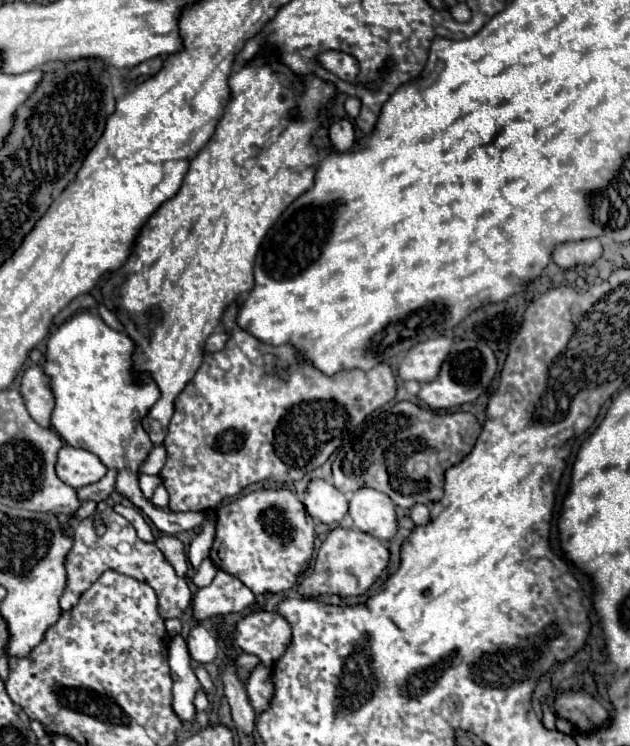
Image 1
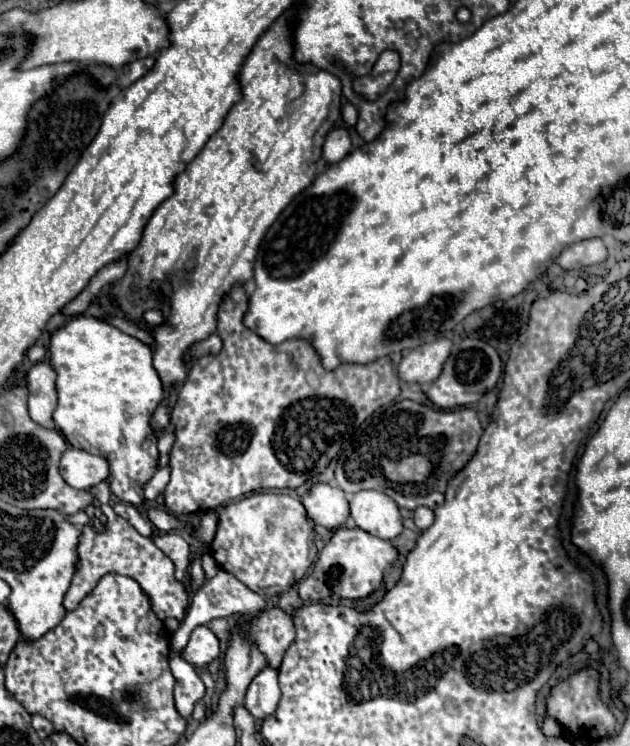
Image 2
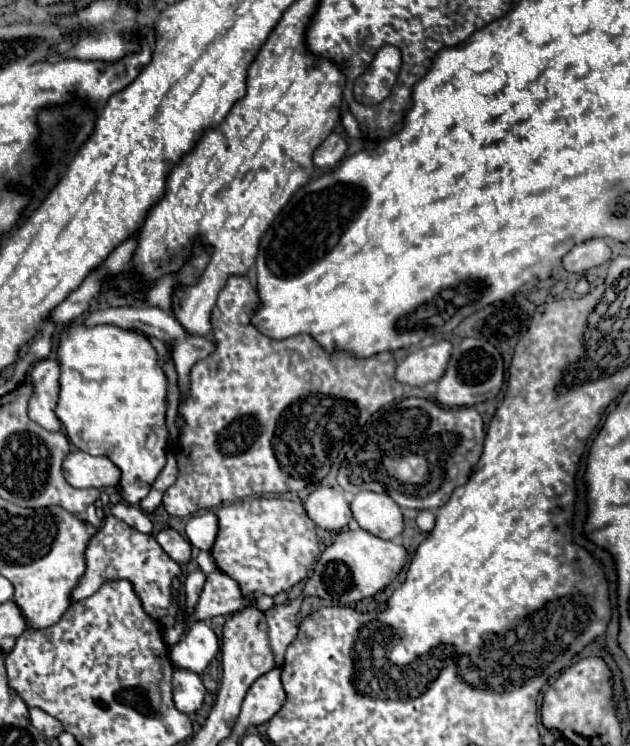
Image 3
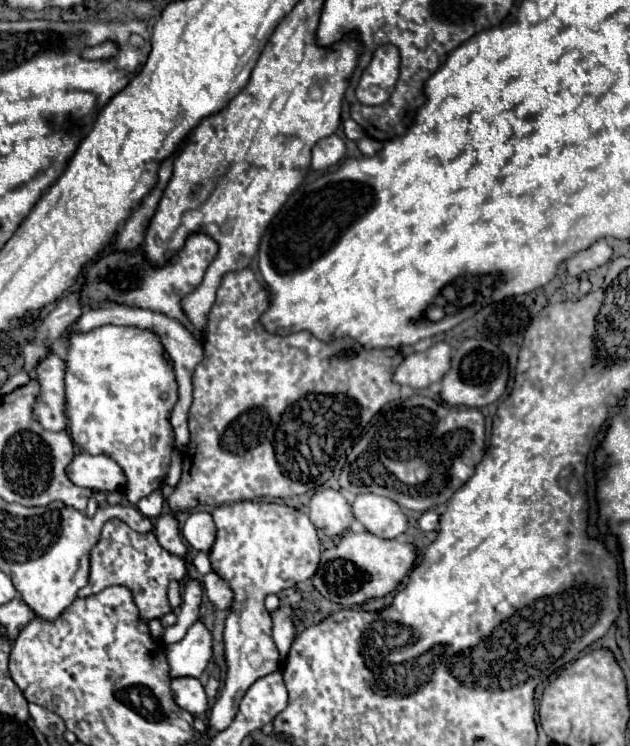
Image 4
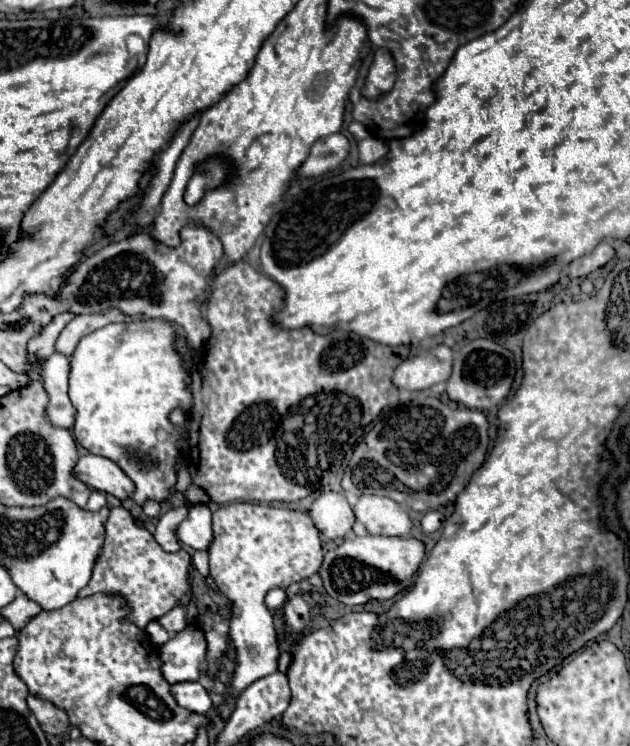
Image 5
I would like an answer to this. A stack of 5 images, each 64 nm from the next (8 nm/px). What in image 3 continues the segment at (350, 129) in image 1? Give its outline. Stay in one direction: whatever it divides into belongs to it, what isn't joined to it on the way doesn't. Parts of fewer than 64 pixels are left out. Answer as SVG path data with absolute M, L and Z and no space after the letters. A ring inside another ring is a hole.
M330 134L314 152L314 164L320 168L334 168L346 154L346 142L338 134Z

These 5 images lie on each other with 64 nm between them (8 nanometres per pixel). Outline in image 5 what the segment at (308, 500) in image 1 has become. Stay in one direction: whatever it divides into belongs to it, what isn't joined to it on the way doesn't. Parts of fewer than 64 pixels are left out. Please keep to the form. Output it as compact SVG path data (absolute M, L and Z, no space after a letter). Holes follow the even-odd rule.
M326 492L320 498L316 498L308 514L314 526L330 540L340 540L348 536L356 522L346 496L338 492Z

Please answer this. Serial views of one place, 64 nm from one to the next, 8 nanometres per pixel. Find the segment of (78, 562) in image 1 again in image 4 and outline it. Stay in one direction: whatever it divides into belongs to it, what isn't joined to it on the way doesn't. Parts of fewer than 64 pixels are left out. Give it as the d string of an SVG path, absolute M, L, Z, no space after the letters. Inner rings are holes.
M110 518L104 524L104 536L92 550L90 560L90 580L78 592L78 596L96 594L108 586L126 586L132 592L134 604L140 610L140 618L150 622L152 618L162 618L172 612L168 602L168 586L172 580L182 582L186 578L186 560L182 556L166 552L152 532L136 532L120 518Z

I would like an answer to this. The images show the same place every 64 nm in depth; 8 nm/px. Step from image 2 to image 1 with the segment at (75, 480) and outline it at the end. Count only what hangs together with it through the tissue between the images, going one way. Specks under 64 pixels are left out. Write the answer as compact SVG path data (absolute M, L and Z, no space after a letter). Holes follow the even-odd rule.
M64 446L58 452L58 464L56 464L56 474L60 480L64 480L72 488L82 488L88 484L94 484L100 480L108 468L102 464L102 460L82 448L72 448Z

